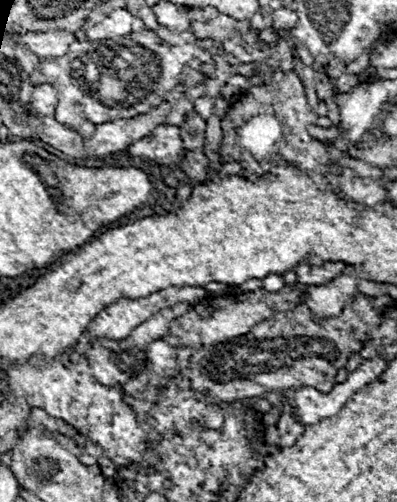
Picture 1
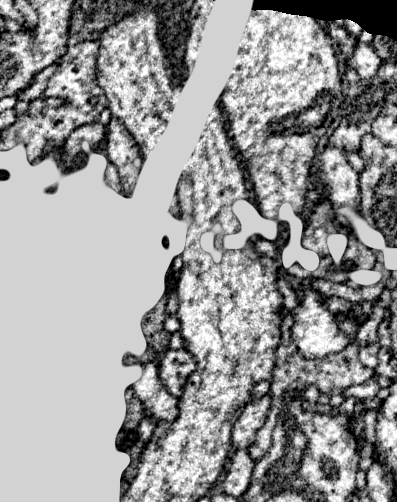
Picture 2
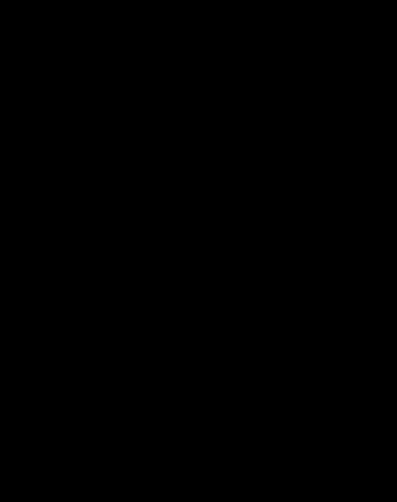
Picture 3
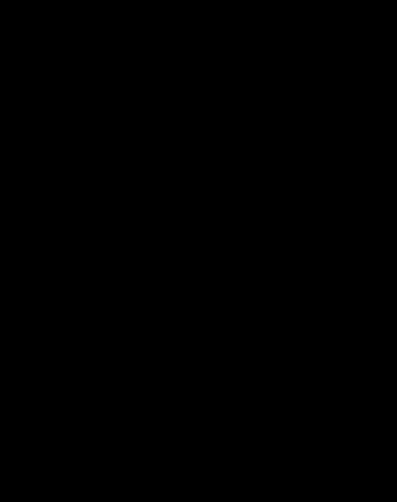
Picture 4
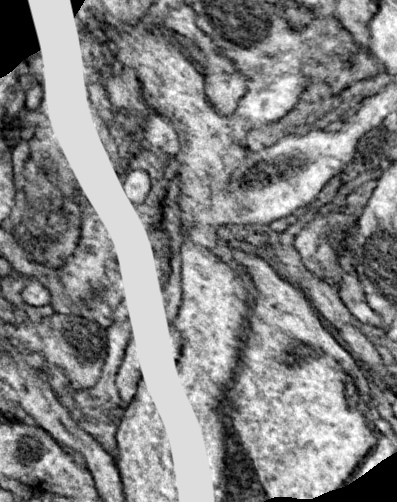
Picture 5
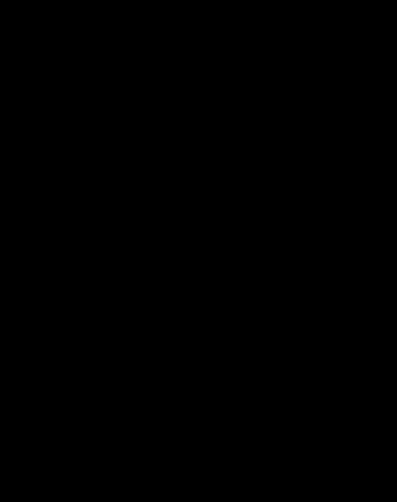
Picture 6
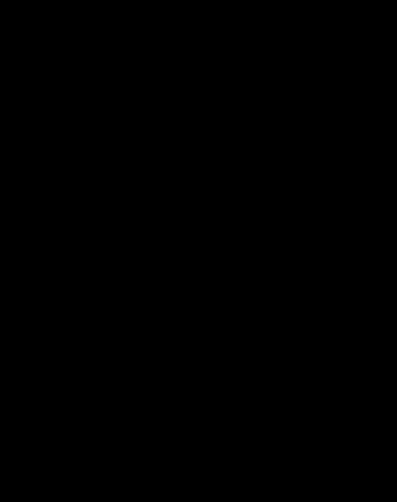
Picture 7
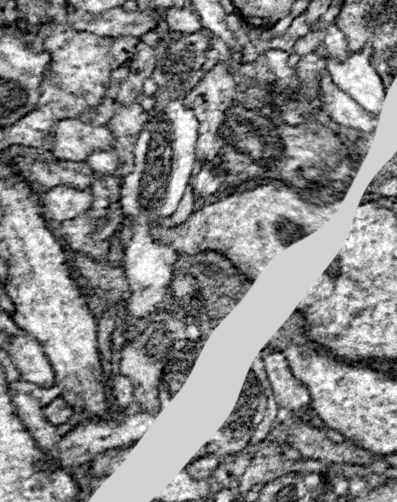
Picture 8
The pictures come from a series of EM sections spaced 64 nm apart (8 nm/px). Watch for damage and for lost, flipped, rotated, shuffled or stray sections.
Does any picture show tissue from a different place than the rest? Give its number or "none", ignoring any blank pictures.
none

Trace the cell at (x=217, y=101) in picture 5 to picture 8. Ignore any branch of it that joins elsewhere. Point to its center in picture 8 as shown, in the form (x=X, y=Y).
(x=76, y=140)

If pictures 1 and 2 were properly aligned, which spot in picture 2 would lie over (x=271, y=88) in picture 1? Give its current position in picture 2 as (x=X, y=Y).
(x=361, y=351)

